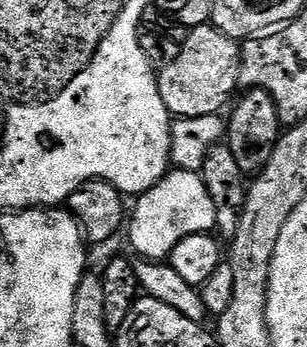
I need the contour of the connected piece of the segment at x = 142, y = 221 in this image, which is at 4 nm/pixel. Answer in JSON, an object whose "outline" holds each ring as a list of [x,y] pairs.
{"outline":[[[171,169],[152,189],[137,196],[134,216],[129,216],[130,243],[134,251],[146,261],[169,260],[172,249],[184,237],[205,235],[215,230],[215,210],[212,209],[208,189],[197,171]]]}

